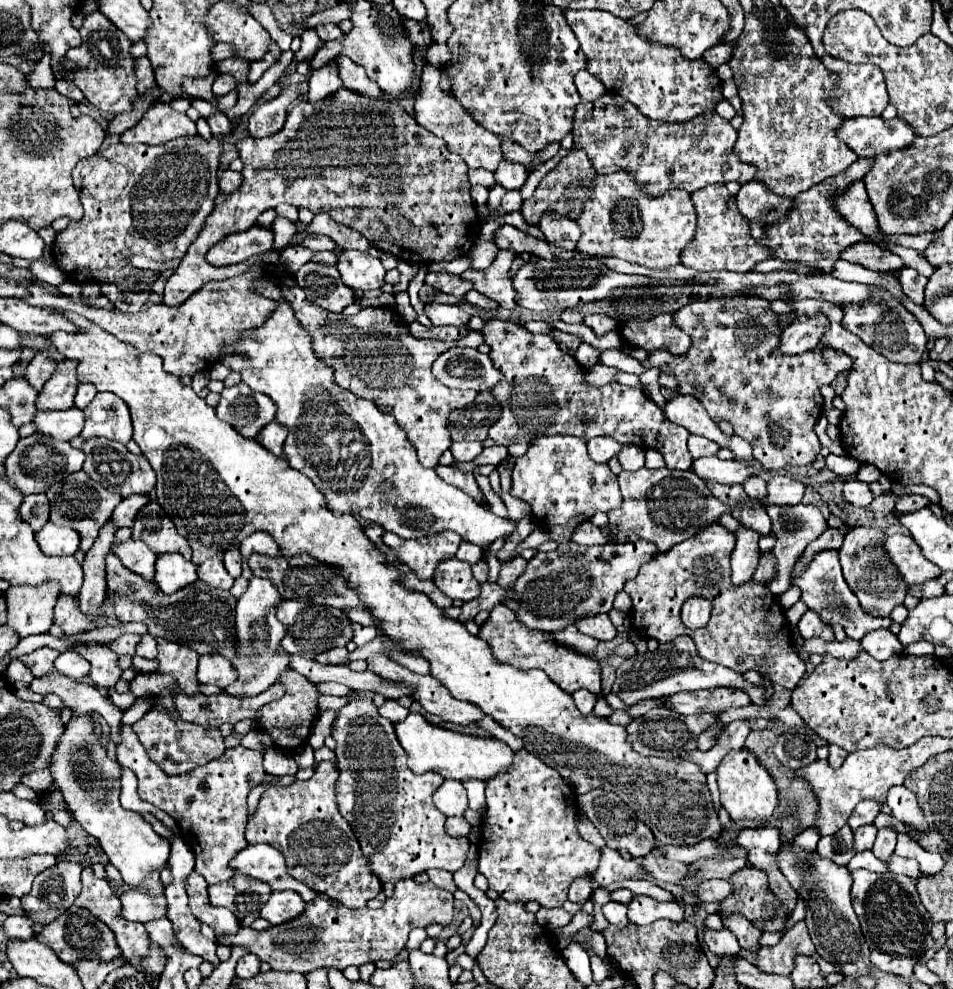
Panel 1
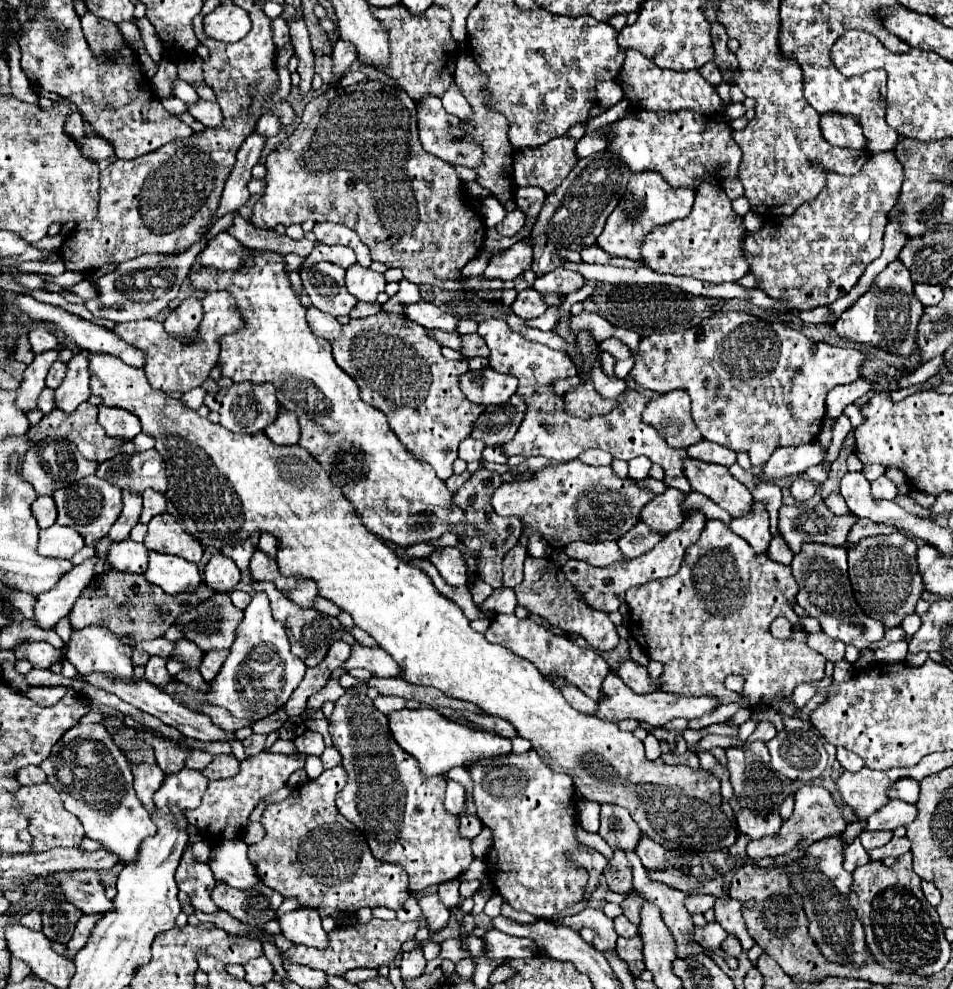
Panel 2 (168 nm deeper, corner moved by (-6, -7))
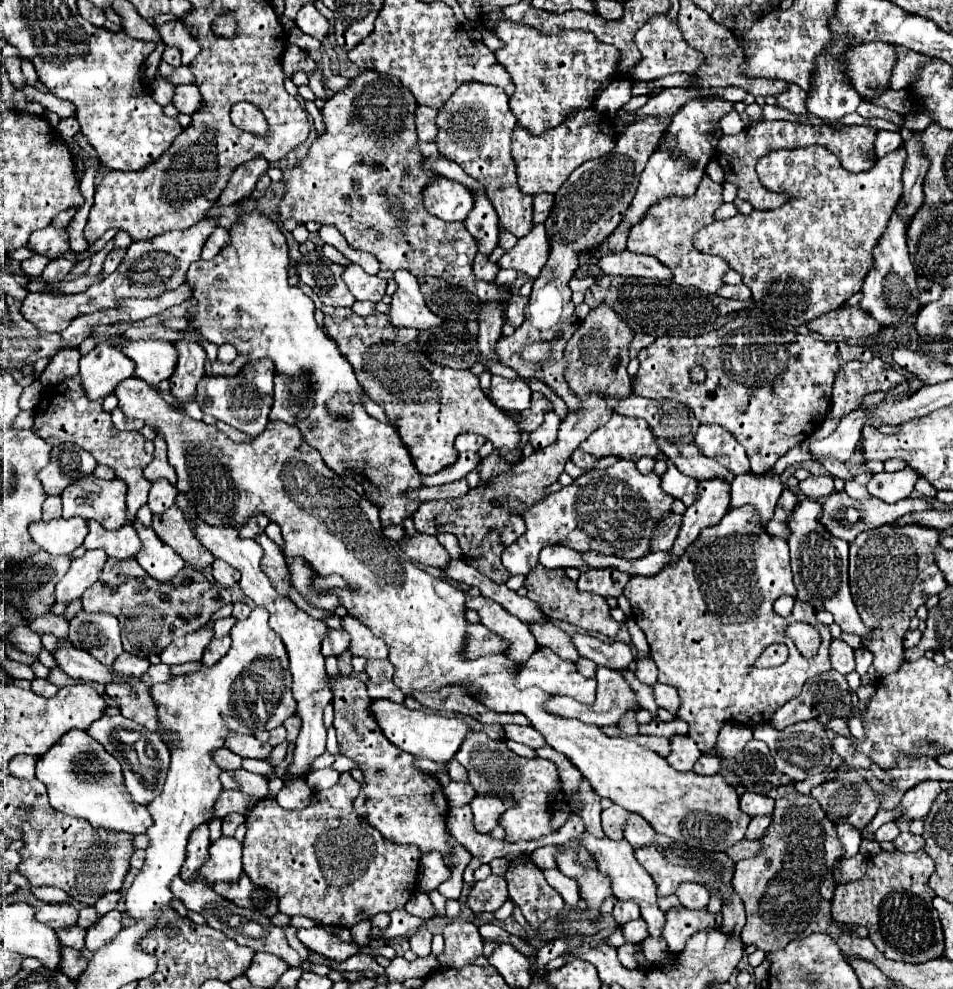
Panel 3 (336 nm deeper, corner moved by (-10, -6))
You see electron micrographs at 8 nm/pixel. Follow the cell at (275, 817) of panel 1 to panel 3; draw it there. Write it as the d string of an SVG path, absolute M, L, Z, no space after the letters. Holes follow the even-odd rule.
M341 772L339 782L327 790L315 792L303 810L285 810L273 798L265 798L245 816L247 836L243 842L243 872L257 884L273 890L279 898L279 910L287 916L307 916L321 926L355 926L379 912L403 908L417 886L419 850L415 846L395 846L387 842L373 826L359 820L351 802L359 794L359 782Z

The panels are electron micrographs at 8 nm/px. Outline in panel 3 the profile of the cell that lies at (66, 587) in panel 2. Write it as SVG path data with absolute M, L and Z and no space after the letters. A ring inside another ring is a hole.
M87 550L85 556L73 558L69 572L55 586L55 602L71 604L79 600L81 594L89 586L93 586L93 582L99 578L105 560L107 560L107 554L103 550Z

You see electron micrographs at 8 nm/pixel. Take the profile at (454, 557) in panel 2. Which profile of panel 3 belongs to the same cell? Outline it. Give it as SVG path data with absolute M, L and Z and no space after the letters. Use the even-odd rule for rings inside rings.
M419 534L415 538L405 536L405 540L399 542L399 546L413 562L419 562L423 566L445 568L451 562L449 552L437 542L435 536L427 536L427 534Z

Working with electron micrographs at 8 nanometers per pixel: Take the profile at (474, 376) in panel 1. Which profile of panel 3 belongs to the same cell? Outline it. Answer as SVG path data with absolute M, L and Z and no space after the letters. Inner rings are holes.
M493 376L489 400L501 410L525 410L531 400L531 390L521 380L507 380L501 376Z

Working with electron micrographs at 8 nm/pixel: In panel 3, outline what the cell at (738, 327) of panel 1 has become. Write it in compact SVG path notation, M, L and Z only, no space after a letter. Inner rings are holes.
M741 316L739 320L727 322L723 328L697 338L659 336L651 346L641 348L637 358L639 372L633 378L635 394L653 400L677 400L689 406L701 424L723 426L745 448L751 462L751 472L765 474L783 454L787 454L787 450L811 438L811 434L823 424L831 406L831 388L839 370L851 360L869 362L873 354L865 346L851 346L845 342L819 342L807 334L777 330L765 326L757 318ZM697 364L707 372L707 380L703 384L693 384L689 380L689 370Z

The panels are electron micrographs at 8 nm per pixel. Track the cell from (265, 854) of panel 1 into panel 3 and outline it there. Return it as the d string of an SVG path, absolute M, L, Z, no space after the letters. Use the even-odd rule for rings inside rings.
M221 836L217 842L209 846L211 858L205 862L199 874L205 876L213 884L215 882L237 882L243 874L241 852L243 852L243 846L239 840Z

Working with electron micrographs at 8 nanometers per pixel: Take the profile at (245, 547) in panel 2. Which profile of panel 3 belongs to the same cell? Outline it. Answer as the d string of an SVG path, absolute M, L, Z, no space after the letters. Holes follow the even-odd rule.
M255 516L247 526L243 526L243 530L239 530L239 538L255 538L265 530L267 524L269 520L265 516Z

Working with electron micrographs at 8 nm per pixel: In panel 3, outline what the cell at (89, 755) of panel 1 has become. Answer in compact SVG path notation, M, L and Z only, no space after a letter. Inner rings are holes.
M71 730L71 732L63 734L63 738L59 738L59 742L47 754L43 754L43 758L37 760L37 778L47 786L49 802L51 802L51 806L55 810L59 810L63 814L69 814L69 816L83 818L95 830L113 830L113 832L127 832L127 834L143 834L153 824L153 818L151 818L149 810L143 804L133 802L131 794L125 790L123 770L121 770L121 764L117 762L117 758L111 756L97 740L93 740L87 734L87 730ZM87 756L93 756L93 760L99 762L99 772L91 772L91 770L85 770L85 766L77 766L79 760L89 760Z

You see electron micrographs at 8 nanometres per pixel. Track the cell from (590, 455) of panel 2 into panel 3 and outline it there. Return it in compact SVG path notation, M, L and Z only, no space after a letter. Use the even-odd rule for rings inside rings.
M579 448L573 452L571 460L573 460L573 464L579 466L579 468L591 468L591 466L595 466L595 464L599 462L599 458L595 458L593 454L587 454L587 452L579 450Z

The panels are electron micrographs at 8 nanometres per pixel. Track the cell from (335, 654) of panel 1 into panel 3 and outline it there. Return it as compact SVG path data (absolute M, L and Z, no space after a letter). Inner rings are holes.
M331 630L327 638L323 640L323 656L335 656L339 658L349 648L349 634L345 630Z

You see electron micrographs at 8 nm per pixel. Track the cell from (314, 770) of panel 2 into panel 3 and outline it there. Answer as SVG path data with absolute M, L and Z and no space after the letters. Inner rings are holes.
M333 768L315 770L315 772L311 772L311 774L307 776L307 784L309 784L309 788L311 788L313 792L333 786L337 780L339 780L339 772L335 772Z

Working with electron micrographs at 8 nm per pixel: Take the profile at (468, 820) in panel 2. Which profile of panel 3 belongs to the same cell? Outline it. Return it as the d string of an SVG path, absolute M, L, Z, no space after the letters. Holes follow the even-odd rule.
M475 796L471 802L473 808L473 824L475 830L481 834L491 832L497 826L497 818L503 810L509 808L509 800L501 802L499 798L487 798L487 796Z

